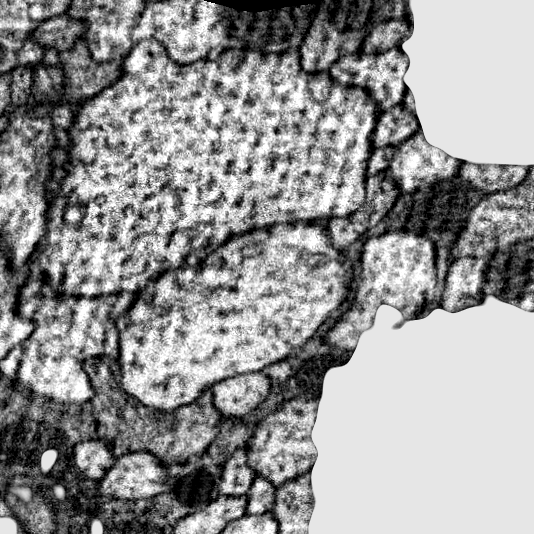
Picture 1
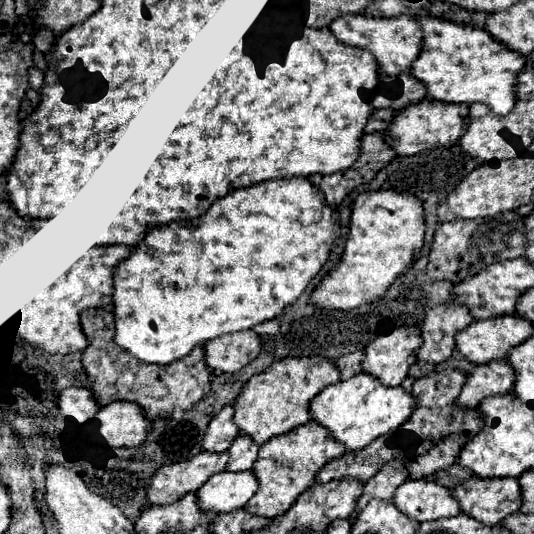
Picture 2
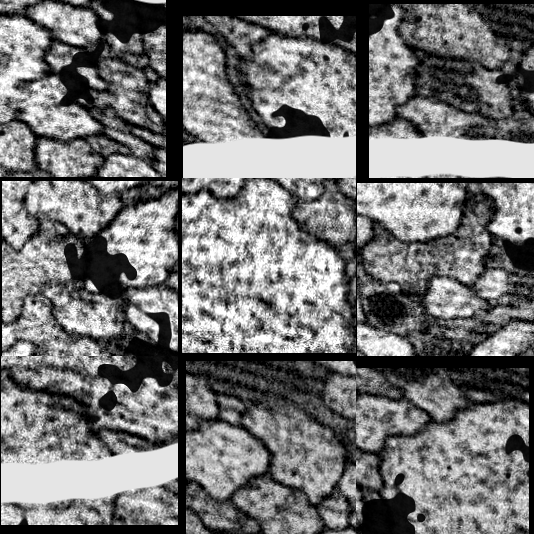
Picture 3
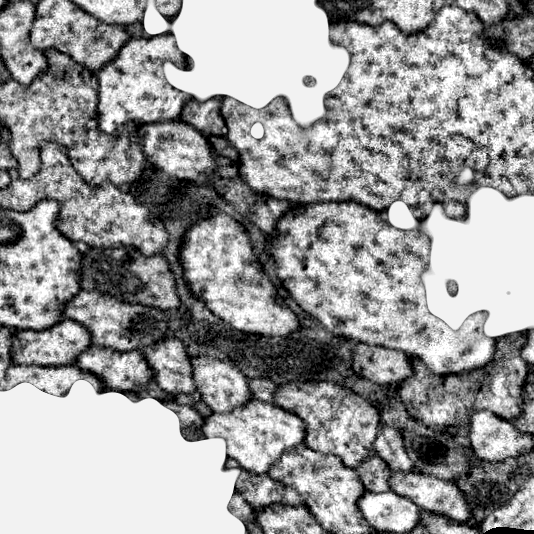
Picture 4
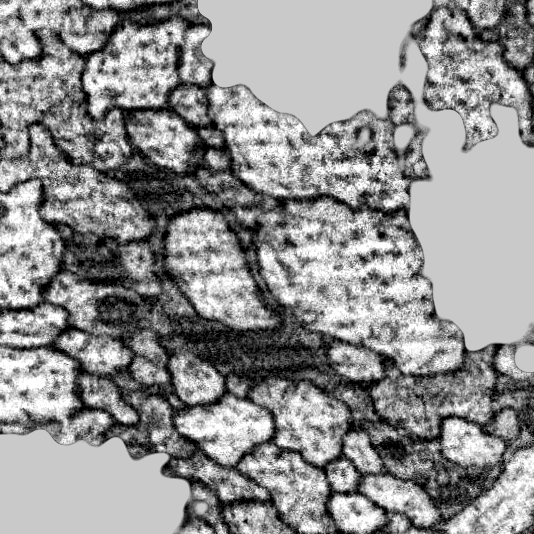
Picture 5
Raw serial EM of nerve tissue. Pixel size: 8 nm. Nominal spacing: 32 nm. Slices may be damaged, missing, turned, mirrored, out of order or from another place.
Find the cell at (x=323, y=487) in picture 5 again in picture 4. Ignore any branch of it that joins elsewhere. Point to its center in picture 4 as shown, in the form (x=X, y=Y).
(x=332, y=493)

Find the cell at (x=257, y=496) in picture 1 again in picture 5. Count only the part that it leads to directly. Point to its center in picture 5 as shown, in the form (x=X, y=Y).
(x=344, y=478)

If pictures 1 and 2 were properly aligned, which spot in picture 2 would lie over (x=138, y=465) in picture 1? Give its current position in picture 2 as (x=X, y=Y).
(x=125, y=413)

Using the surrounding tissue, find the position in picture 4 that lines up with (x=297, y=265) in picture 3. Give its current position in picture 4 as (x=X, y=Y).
(x=484, y=81)

